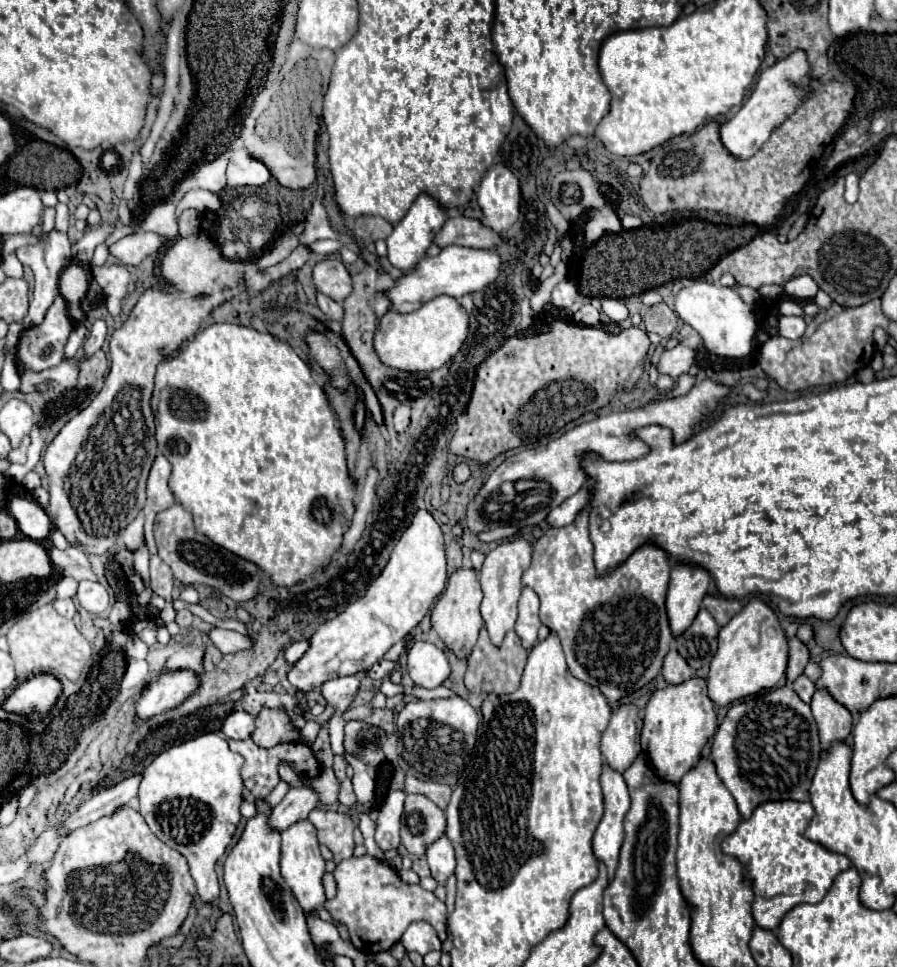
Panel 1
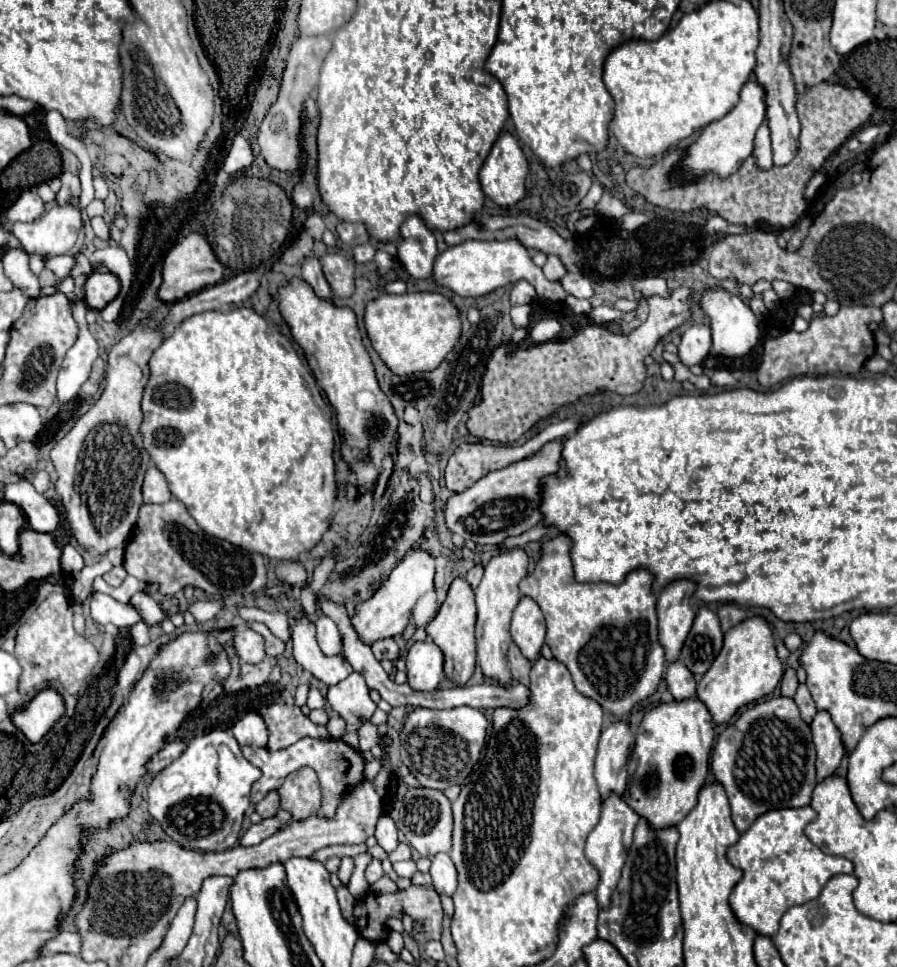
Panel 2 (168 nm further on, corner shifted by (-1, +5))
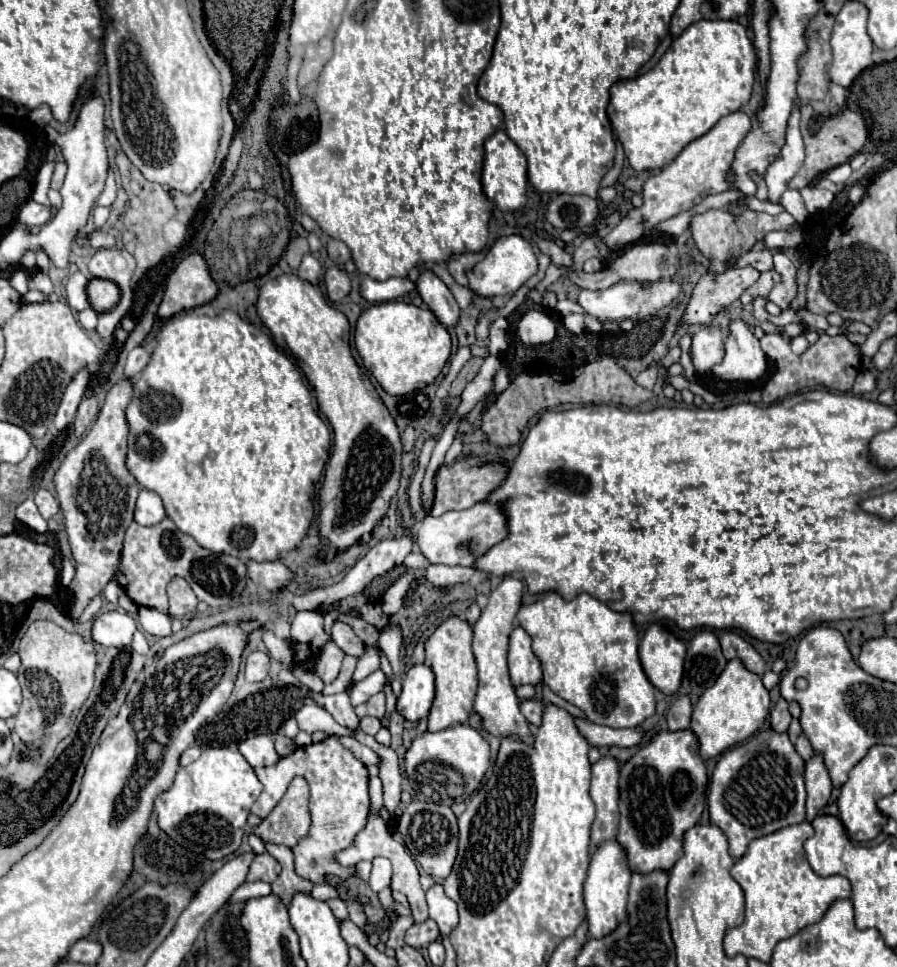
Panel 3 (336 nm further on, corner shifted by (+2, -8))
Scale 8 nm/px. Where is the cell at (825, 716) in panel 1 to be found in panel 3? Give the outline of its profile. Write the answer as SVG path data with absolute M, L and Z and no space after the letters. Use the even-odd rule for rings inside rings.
M813 754L805 766L805 790L807 790L807 822L813 822L819 810L829 802L833 790L821 754Z

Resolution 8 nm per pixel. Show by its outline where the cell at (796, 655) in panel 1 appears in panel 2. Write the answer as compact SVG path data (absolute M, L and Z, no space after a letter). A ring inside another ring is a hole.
M788 667L788 669L786 669L786 673L784 673L784 677L782 677L780 687L782 687L782 695L786 695L786 697L792 697L792 695L796 693L796 687L798 687L796 669L792 669L792 667Z

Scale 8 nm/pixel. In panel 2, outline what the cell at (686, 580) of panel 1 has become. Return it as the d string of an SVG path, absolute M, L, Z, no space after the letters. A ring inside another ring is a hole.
M676 579L662 587L658 595L658 639L666 651L666 661L676 661L684 639L694 621L694 609L690 605L696 591L696 583L688 579Z

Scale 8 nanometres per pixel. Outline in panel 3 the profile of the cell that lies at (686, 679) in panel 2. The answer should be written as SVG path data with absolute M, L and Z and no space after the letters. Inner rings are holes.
M681 696L681 698L675 698L669 712L667 712L667 724L669 724L669 730L675 732L675 730L687 730L689 728L689 722L691 722L691 702L687 696Z

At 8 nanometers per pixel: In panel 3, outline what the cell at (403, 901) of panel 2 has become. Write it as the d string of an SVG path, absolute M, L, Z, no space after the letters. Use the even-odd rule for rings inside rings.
M427 920L423 924L413 924L405 934L405 942L413 948L429 946L429 942L433 942L437 938L439 938L439 928L433 920Z

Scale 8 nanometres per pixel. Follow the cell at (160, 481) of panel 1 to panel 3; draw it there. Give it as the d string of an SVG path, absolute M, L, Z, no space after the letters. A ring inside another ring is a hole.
M141 490L135 506L135 522L141 526L155 526L165 518L161 498L151 490Z

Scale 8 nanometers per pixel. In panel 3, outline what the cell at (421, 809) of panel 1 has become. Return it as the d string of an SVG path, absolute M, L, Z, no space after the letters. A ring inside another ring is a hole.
M411 802L407 810L399 816L399 832L409 848L411 856L423 866L423 870L433 876L445 880L453 868L457 856L457 818L453 810L445 804L427 804L427 802Z

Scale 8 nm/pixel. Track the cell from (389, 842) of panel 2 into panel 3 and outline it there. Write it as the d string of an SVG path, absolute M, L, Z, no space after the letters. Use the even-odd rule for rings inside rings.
M375 858L373 870L369 876L369 886L373 892L379 892L391 884L391 862L387 858Z

